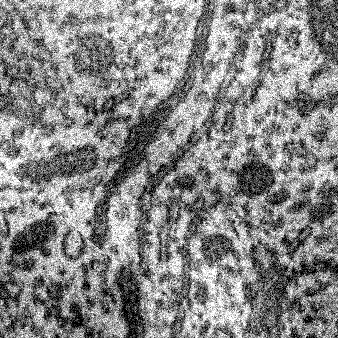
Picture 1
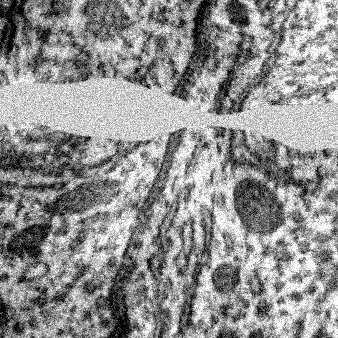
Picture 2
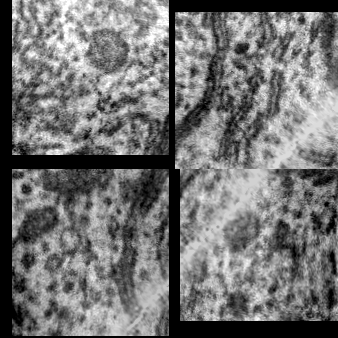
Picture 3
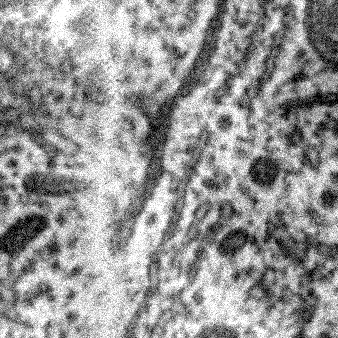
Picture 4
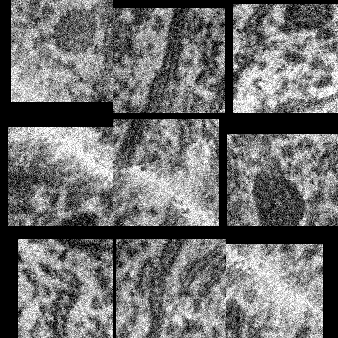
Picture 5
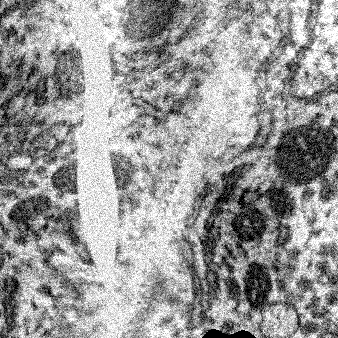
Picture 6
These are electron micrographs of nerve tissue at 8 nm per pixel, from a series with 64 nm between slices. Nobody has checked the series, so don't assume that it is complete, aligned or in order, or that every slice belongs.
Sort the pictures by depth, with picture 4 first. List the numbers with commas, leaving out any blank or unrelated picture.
4, 1, 3, 2, 6, 5

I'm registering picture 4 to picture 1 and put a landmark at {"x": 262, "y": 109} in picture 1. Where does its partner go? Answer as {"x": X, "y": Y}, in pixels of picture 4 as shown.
{"x": 262, "y": 106}

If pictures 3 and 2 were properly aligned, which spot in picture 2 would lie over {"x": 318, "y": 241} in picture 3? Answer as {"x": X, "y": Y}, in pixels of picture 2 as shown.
{"x": 293, "y": 289}

